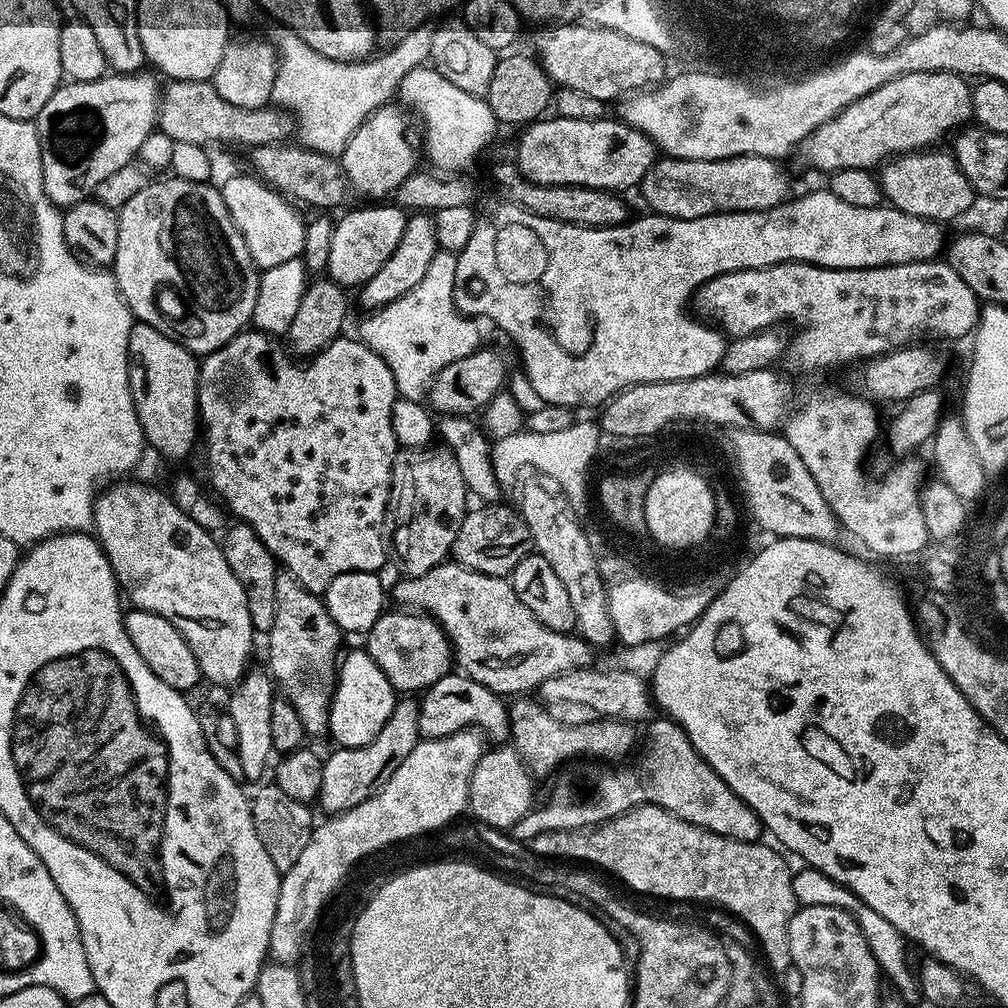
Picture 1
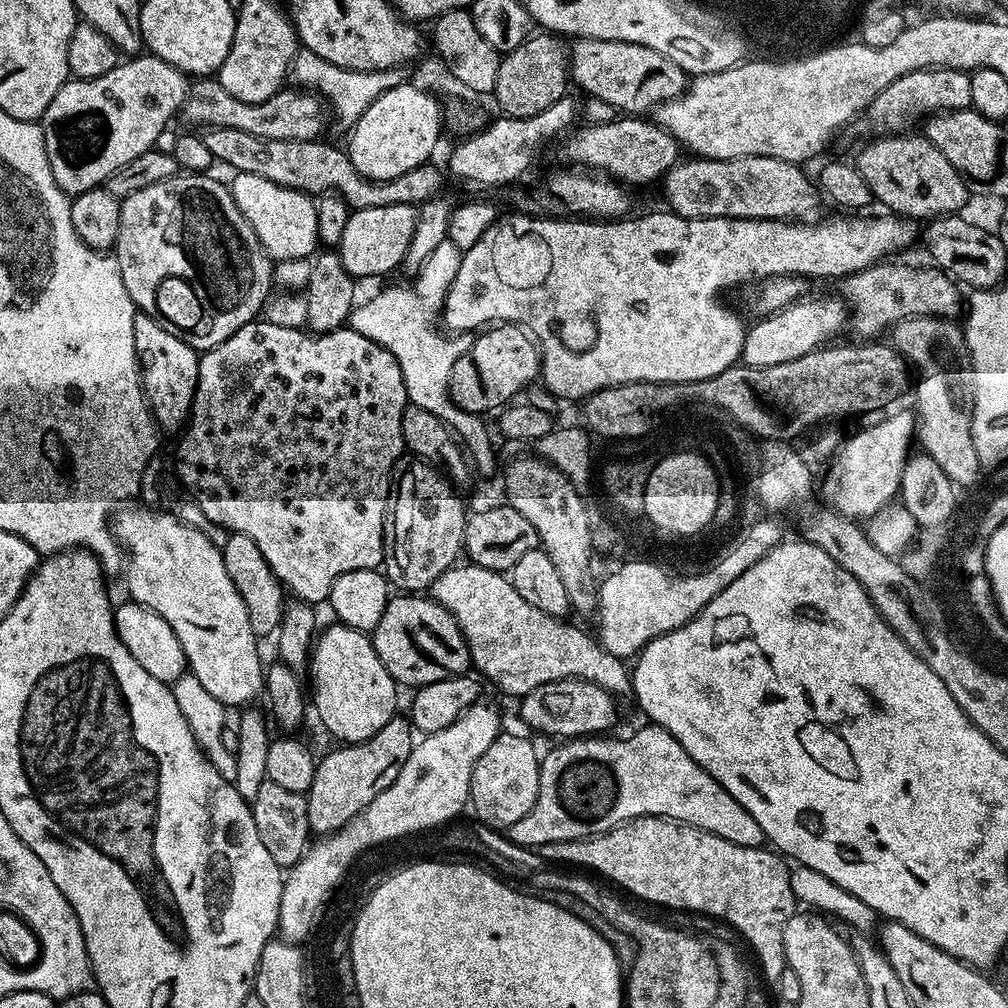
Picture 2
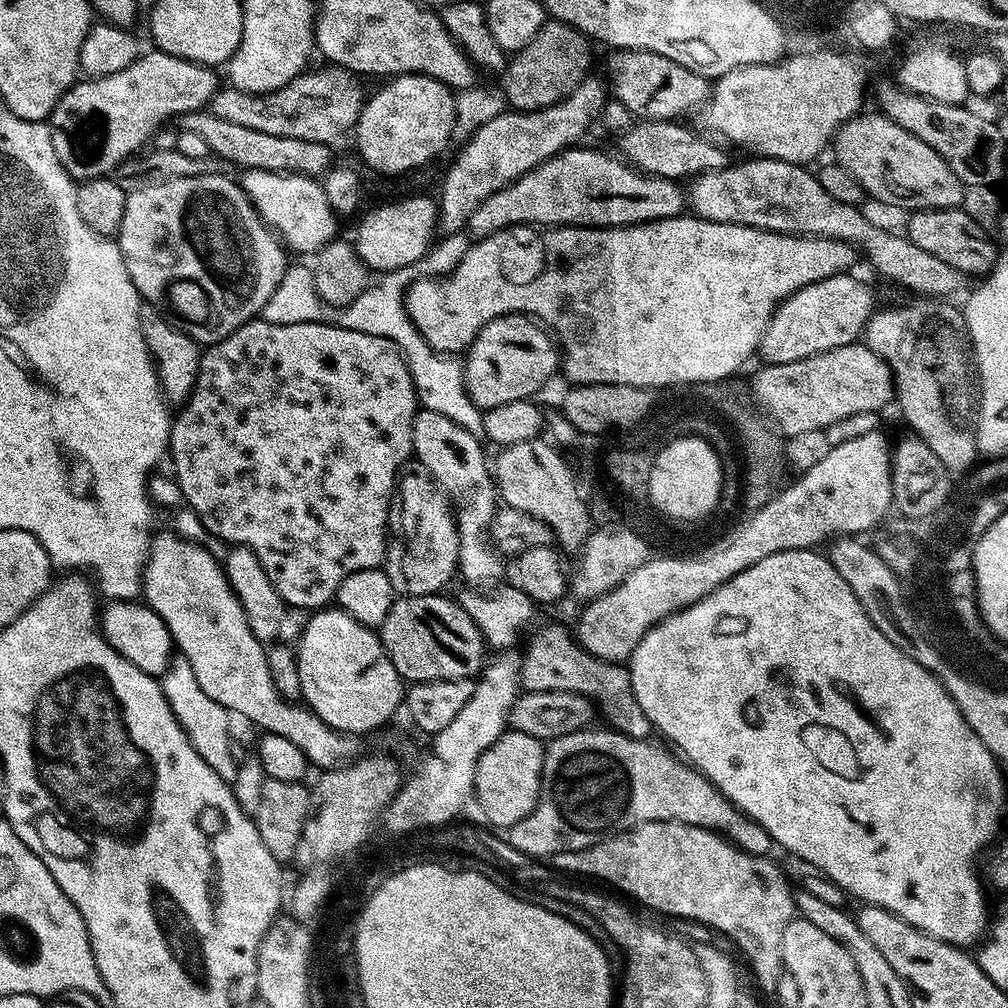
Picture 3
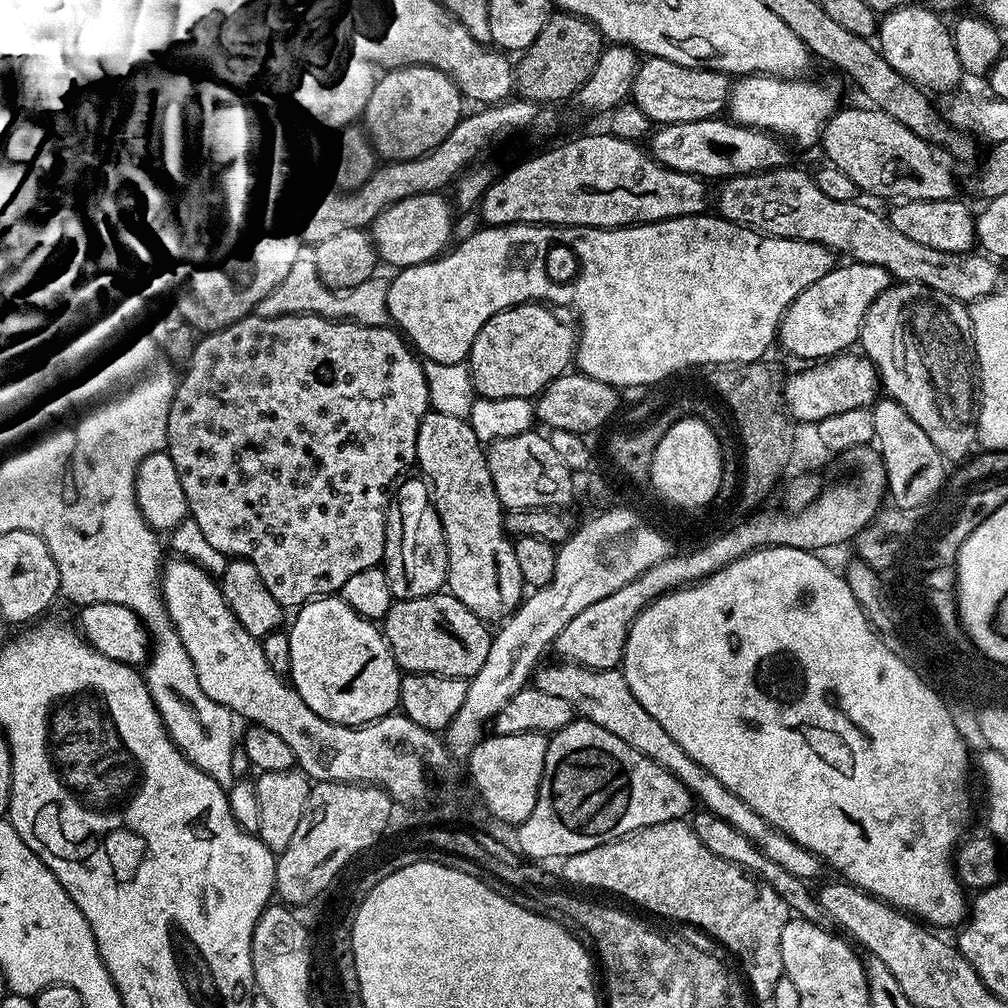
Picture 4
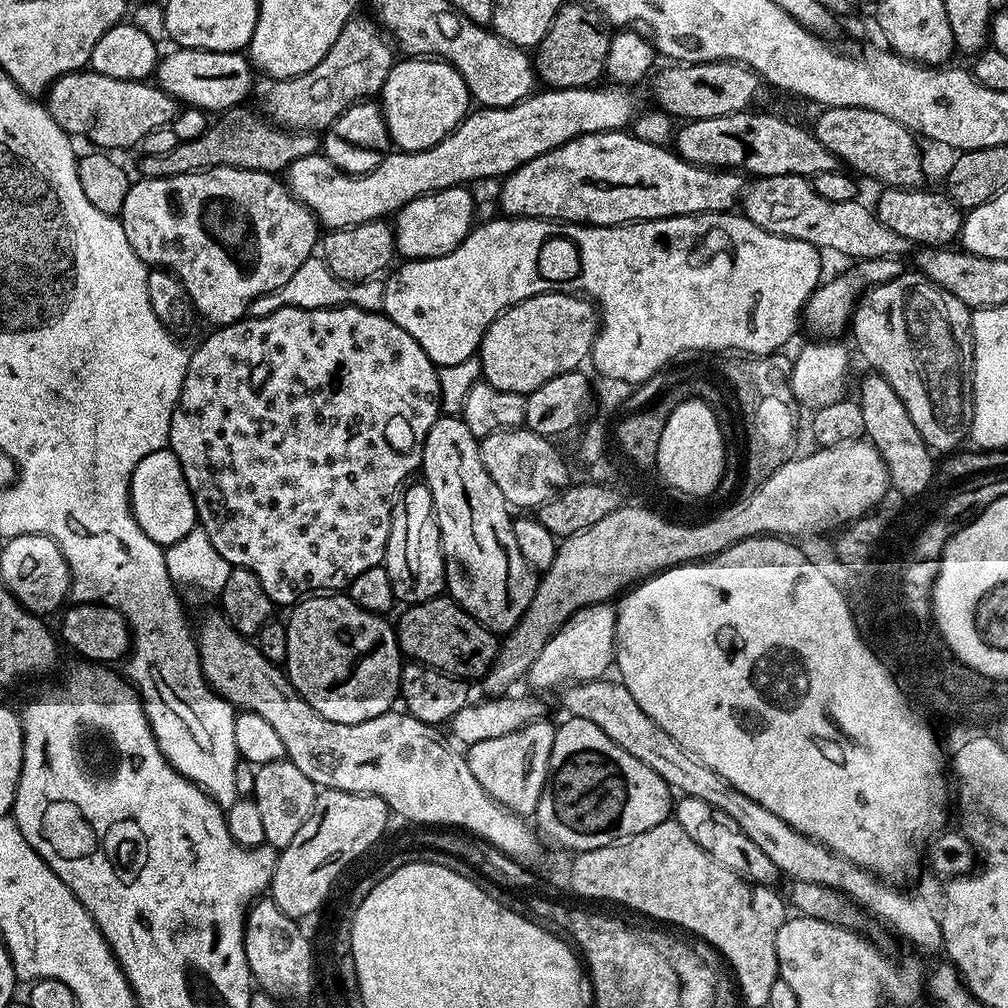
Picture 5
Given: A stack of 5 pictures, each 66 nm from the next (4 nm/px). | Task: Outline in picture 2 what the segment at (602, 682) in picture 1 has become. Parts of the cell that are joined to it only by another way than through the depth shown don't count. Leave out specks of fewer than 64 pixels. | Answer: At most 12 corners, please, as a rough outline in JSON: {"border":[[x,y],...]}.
{"border":[[559,680],[530,690],[520,716],[556,738],[607,733],[611,692]]}

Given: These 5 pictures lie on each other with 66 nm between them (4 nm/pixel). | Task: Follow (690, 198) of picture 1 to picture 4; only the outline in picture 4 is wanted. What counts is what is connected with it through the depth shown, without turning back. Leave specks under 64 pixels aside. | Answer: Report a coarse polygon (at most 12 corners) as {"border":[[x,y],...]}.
{"border":[[792,167],[729,176],[715,211],[809,240],[955,300],[1001,283],[995,259],[913,242]]}

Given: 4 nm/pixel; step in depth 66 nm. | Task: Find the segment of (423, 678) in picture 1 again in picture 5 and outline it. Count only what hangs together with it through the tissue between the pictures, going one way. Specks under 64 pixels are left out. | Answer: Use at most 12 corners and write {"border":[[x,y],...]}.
{"border":[[451,598],[395,625],[409,661],[483,677],[498,636]]}

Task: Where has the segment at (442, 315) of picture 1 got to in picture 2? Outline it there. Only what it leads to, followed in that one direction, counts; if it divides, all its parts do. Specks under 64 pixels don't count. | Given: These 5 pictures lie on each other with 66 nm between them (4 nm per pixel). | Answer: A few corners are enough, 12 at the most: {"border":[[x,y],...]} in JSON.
{"border":[[438,242],[412,284],[361,299],[347,327],[394,354],[408,403],[450,382],[471,335],[445,334],[464,252]]}

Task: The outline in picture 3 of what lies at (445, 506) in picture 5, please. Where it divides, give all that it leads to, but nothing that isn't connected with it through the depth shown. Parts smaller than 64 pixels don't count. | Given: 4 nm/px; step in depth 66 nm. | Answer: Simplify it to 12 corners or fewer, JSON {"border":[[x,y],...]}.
{"border":[[420,408],[412,451],[448,497],[459,575],[501,583],[498,493],[481,441]]}

